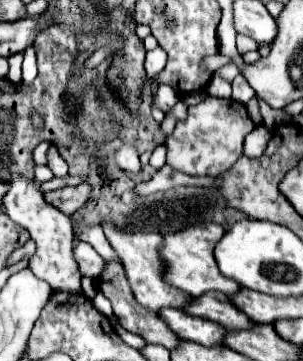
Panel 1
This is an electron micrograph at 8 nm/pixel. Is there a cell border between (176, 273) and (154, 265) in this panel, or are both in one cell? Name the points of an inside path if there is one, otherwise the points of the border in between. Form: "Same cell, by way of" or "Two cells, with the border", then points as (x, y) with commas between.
Two cells, with the border (162, 247), (161, 256), (164, 258), (165, 266), (167, 266), (164, 279), (167, 282), (173, 284), (174, 287), (177, 287), (182, 291), (186, 291)

